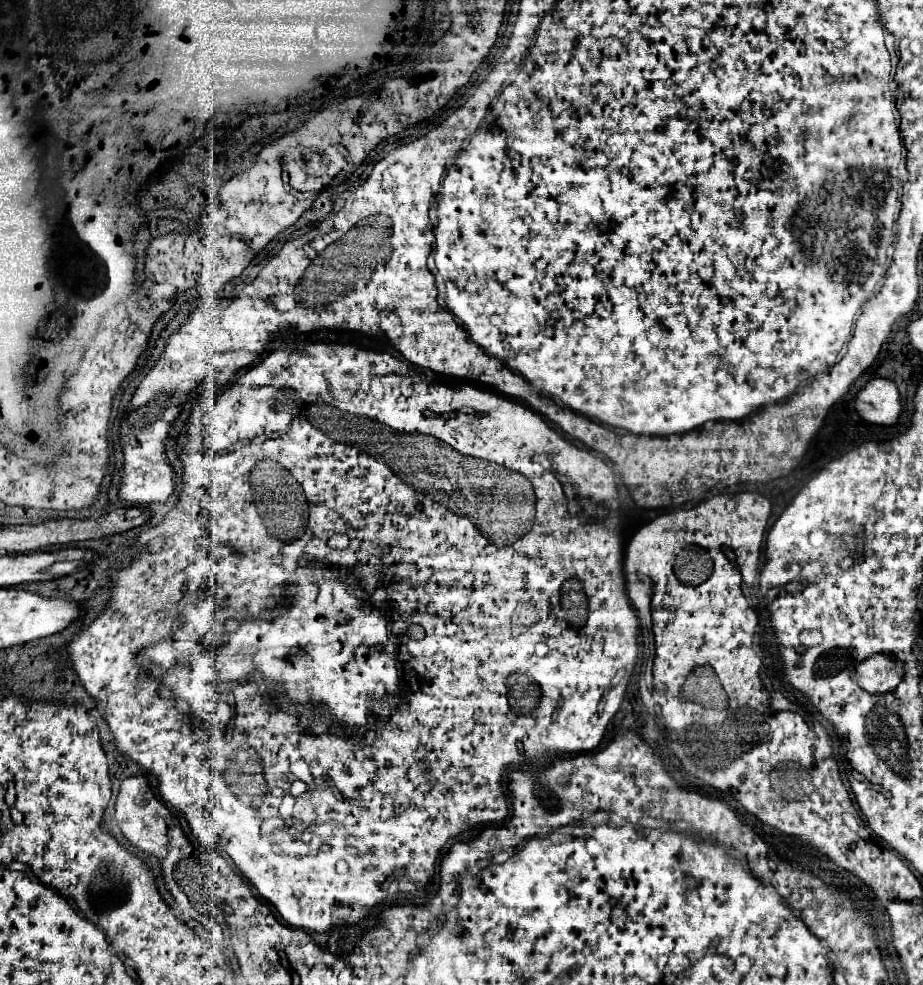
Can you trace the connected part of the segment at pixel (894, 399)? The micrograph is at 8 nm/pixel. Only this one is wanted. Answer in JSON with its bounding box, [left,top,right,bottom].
[855,379,903,425]

